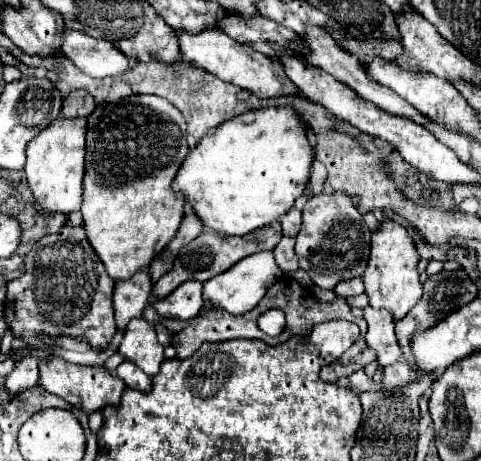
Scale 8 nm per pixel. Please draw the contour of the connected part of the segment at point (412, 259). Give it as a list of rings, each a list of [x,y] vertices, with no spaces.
[[[383,218],[373,230],[371,236],[371,254],[369,254],[369,264],[363,274],[363,284],[365,284],[365,294],[369,296],[369,304],[373,308],[385,308],[391,310],[395,320],[403,318],[421,298],[423,294],[423,284],[419,282],[419,254],[417,248],[409,236],[409,232],[395,220]]]

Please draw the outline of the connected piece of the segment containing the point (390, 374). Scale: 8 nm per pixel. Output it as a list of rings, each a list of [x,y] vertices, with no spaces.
[[[399,358],[399,362],[391,364],[391,366],[385,366],[385,376],[383,376],[383,386],[387,392],[393,392],[393,390],[399,390],[411,382],[417,382],[417,374],[415,370],[411,370],[411,366]]]

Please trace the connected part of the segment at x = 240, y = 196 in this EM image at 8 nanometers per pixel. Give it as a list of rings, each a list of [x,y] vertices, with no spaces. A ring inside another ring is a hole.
[[[293,106],[261,108],[235,116],[229,122],[223,122],[223,126],[219,126],[213,134],[199,140],[195,150],[191,150],[181,164],[173,182],[173,190],[181,190],[185,198],[191,200],[193,210],[203,220],[205,228],[219,230],[221,234],[231,236],[249,234],[257,228],[277,222],[307,190],[311,166],[315,160],[309,132],[309,126],[305,128],[305,122]]]

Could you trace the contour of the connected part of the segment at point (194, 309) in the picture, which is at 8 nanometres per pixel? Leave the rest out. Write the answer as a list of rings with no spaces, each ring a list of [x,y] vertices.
[[[183,282],[173,290],[165,300],[155,302],[155,310],[167,318],[195,318],[203,306],[203,284],[201,282]]]

